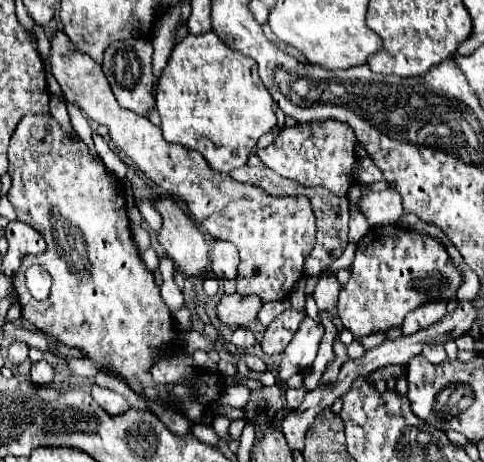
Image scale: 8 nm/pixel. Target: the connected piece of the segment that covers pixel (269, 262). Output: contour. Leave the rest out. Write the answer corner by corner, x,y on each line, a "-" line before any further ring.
57,31
51,41
49,73
61,85
65,99
77,105
97,125
105,125
115,147
165,193
177,201
183,201
193,219
213,239
229,241
239,249
241,263
237,275
237,293
255,293
263,301
283,301
293,293
293,287
303,277
305,259
315,247
315,215
305,195
267,195
261,187
239,183
233,181
231,175
213,171
199,151
165,143
159,127
155,127
147,117
139,117
117,103
101,65
79,51
63,31

